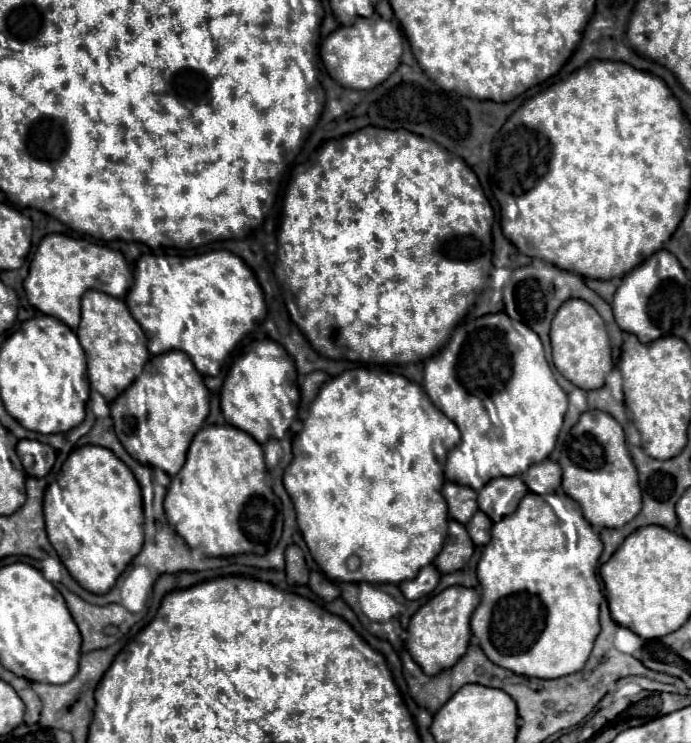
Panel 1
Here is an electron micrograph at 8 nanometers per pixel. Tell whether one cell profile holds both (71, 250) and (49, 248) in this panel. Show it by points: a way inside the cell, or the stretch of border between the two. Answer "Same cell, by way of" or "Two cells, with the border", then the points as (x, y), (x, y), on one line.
Same cell, by way of (61, 245), (49, 240)

